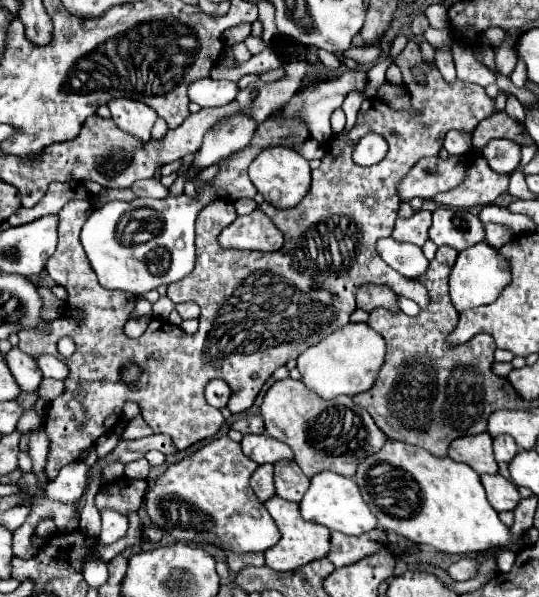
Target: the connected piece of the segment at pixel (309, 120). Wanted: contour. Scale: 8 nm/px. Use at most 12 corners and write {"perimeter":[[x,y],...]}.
{"perimeter":[[363,69],[297,91],[279,117],[301,117],[319,143],[329,117],[369,83]]}

